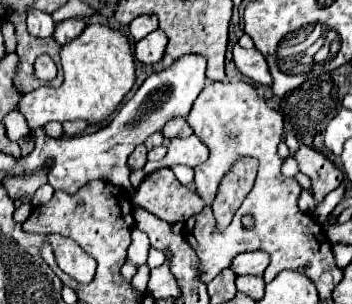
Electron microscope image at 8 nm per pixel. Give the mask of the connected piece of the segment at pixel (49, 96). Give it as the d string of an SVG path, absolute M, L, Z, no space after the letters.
M87 24L85 30L61 48L61 62L65 80L59 88L37 88L21 96L17 112L21 112L31 130L43 128L49 122L65 120L87 120L97 124L105 120L135 82L135 64L131 44L125 32L107 24Z

